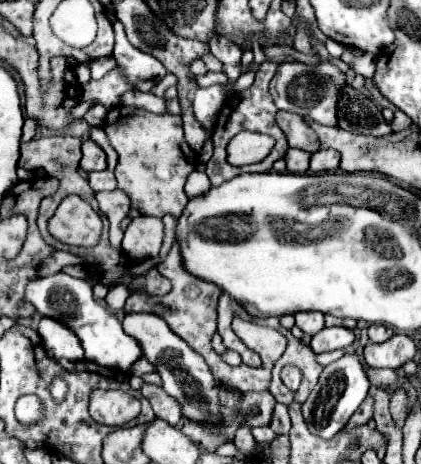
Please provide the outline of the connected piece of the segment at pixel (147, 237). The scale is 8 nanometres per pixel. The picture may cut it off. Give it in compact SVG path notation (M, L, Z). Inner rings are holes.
M153 216L133 218L123 238L123 252L129 260L145 260L157 256L163 242L163 222Z

